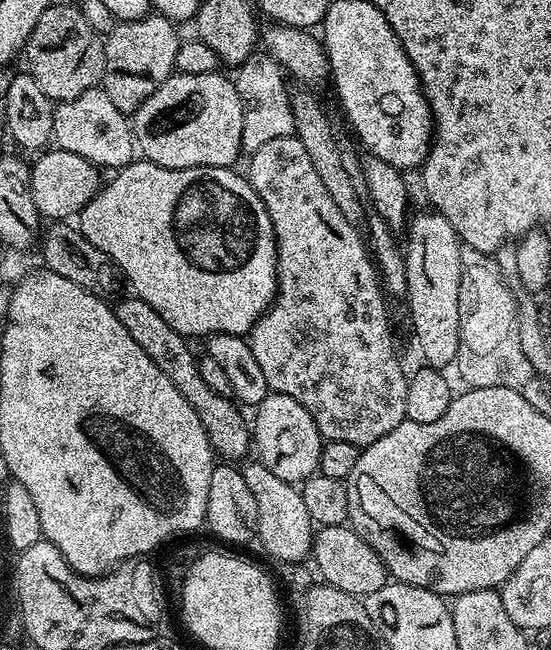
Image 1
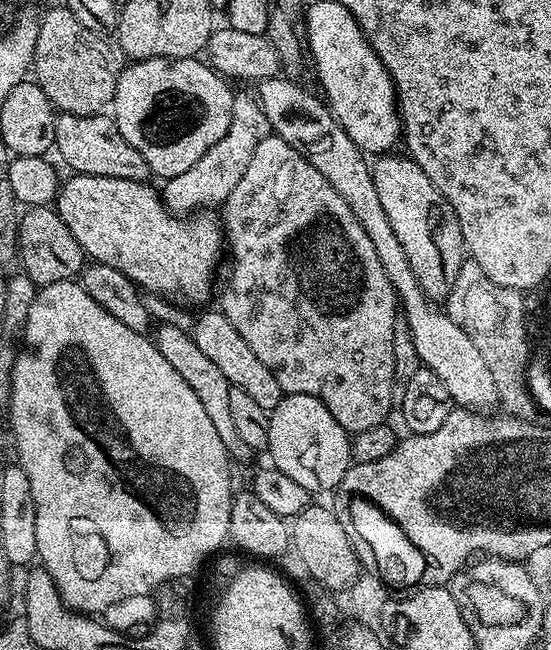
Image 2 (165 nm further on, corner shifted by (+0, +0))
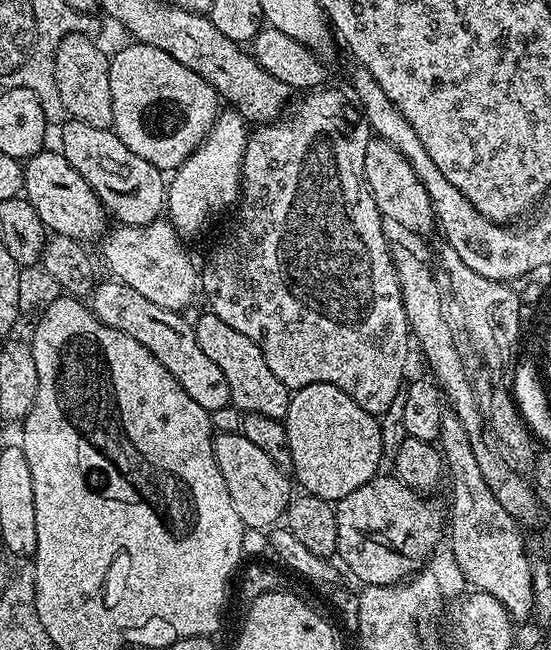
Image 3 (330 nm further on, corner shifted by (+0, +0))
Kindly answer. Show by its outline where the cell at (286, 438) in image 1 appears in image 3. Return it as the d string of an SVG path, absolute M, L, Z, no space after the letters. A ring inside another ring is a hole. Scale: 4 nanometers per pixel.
M311 384L305 388L297 388L291 393L288 402L288 412L283 418L286 438L290 446L290 458L292 459L291 471L294 480L300 484L309 496L317 496L323 500L338 502L346 498L346 494L354 494L358 486L370 482L373 476L381 471L380 462L385 459L382 446L382 434L380 433L380 421L371 416L350 394L338 390L333 384Z

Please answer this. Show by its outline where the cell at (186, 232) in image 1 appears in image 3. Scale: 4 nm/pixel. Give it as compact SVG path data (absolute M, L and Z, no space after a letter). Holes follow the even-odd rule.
M45 150L26 161L23 195L30 206L38 210L38 218L42 218L49 233L89 242L99 241L109 231L110 217L98 194L94 194L90 182L86 182L86 178L82 178L82 174L78 174L70 162L66 162L63 152L59 150Z

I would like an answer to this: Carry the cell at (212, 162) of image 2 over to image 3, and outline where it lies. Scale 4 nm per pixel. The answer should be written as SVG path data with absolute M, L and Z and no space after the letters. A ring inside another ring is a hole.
M161 218L137 228L120 226L109 231L99 245L104 264L115 279L138 290L149 302L166 310L180 312L198 296L198 264L192 261L186 245L180 241L181 233L174 223Z

